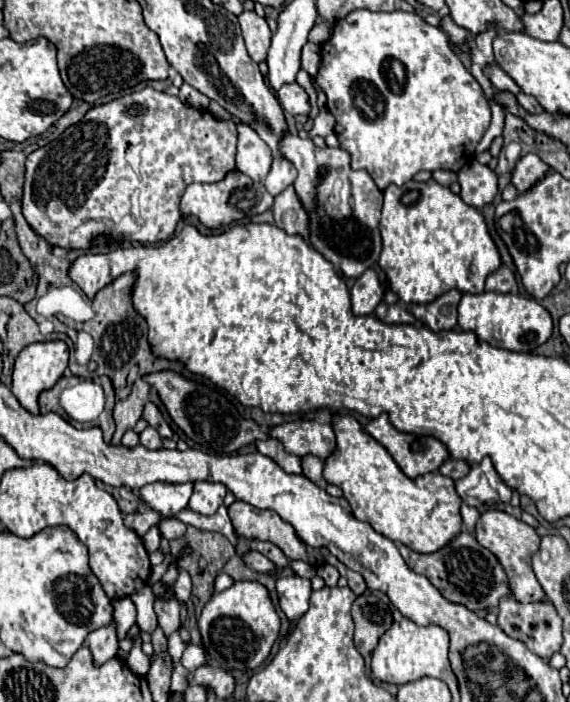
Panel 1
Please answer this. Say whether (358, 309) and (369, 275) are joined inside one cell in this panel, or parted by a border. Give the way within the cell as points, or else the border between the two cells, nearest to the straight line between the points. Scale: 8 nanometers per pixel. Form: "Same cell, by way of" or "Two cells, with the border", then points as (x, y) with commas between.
Same cell, by way of (357, 300), (364, 293)

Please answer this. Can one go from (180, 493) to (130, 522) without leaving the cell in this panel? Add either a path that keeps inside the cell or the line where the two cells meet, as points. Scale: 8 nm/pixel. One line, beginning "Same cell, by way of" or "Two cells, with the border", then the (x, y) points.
Two cells, with the border (141, 505), (146, 505), (147, 509), (154, 510), (156, 514), (160, 515), (161, 519)

